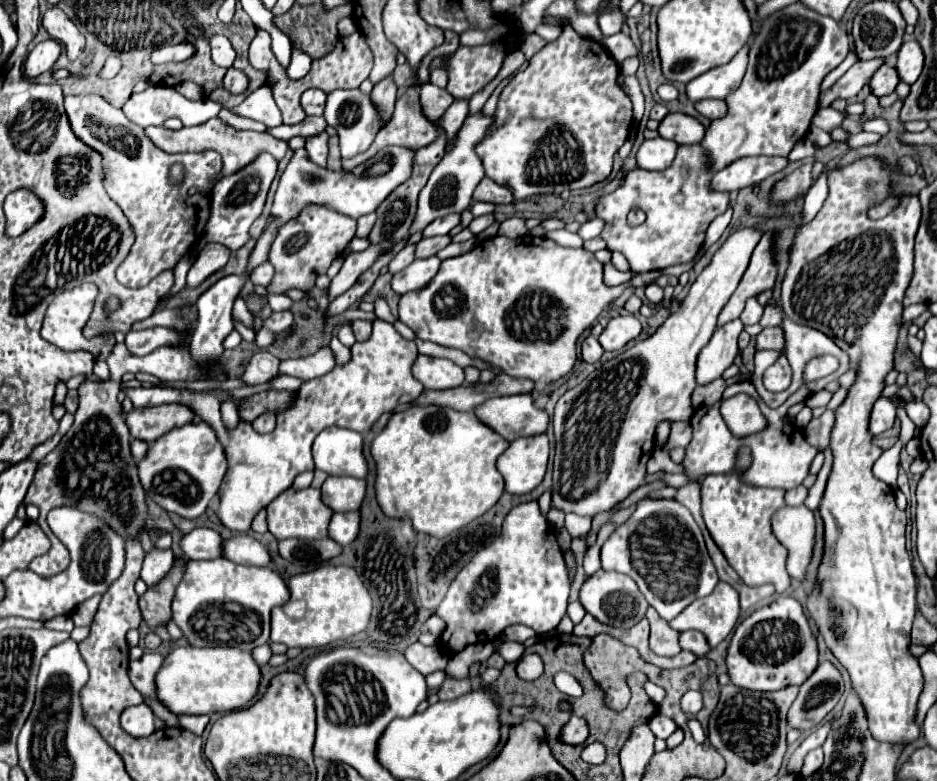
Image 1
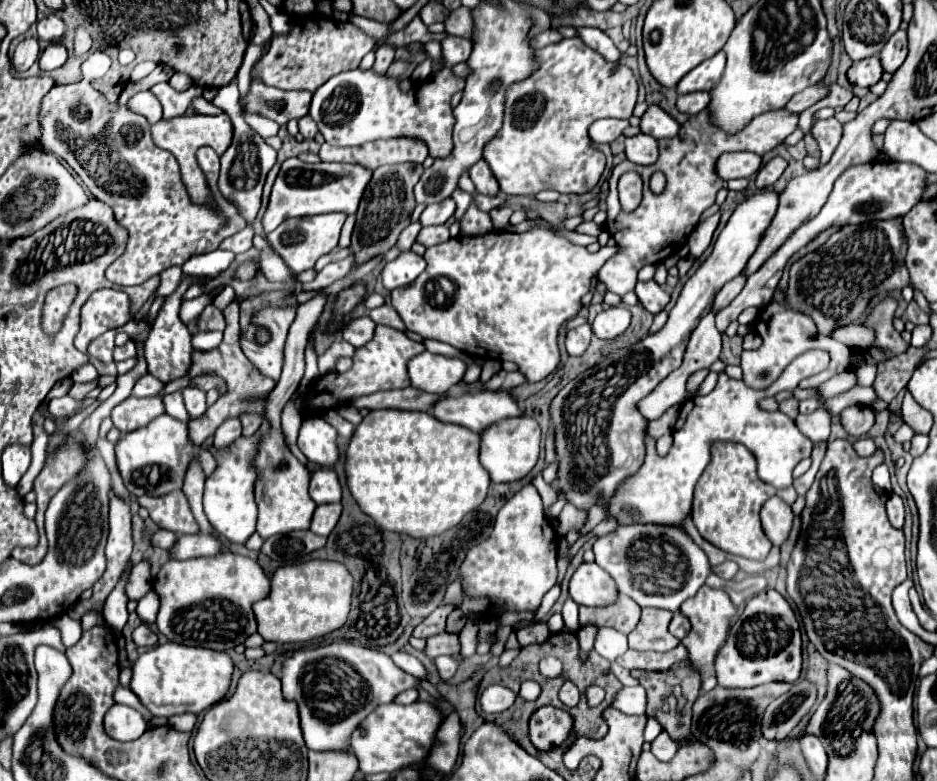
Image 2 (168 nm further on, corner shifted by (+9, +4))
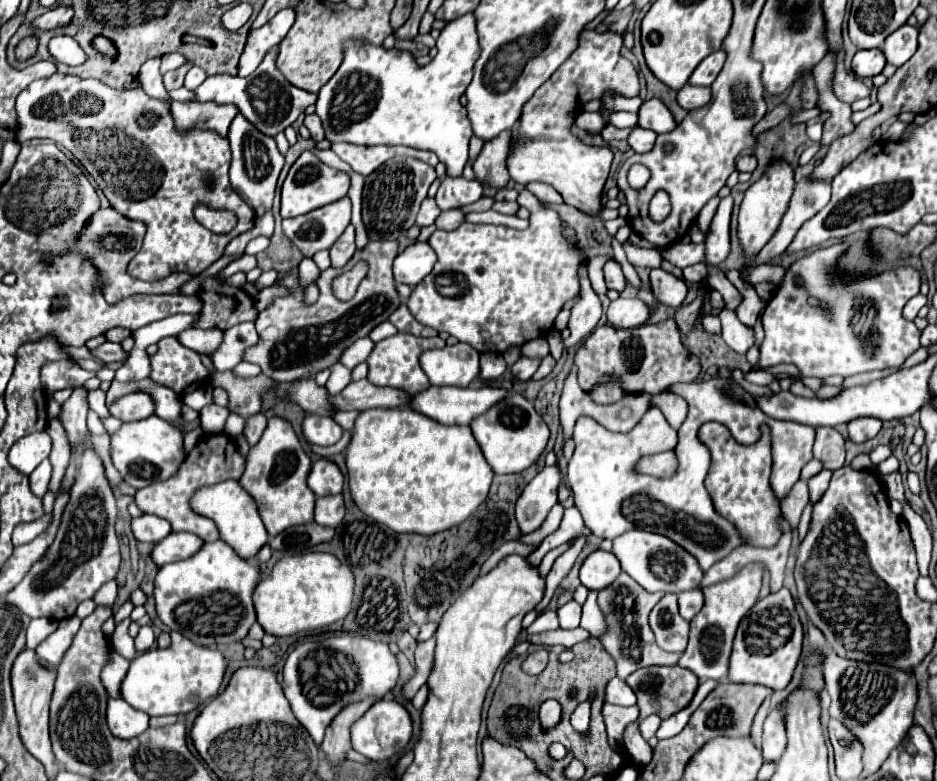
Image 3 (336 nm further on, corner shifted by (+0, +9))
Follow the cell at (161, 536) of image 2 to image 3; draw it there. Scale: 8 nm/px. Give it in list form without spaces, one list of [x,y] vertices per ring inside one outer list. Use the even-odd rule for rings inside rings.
[[[141,515],[131,521],[131,531],[137,541],[157,543],[171,533],[171,525],[157,515]]]

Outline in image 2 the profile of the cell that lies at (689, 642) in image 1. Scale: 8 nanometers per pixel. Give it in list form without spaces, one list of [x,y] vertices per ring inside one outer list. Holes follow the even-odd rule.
[[[676,612],[674,618],[672,618],[672,622],[670,622],[670,628],[668,630],[670,630],[672,636],[676,636],[678,640],[682,640],[690,632],[690,622],[680,612]]]

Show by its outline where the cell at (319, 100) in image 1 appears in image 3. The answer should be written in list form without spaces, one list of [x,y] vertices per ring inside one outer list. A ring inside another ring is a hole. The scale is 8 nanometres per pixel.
[[[273,47],[267,57],[263,59],[263,63],[257,67],[255,73],[251,73],[249,77],[229,77],[229,75],[215,75],[209,77],[203,85],[199,85],[193,93],[197,97],[197,101],[215,101],[215,103],[235,103],[241,111],[241,115],[253,123],[263,135],[275,137],[277,133],[281,133],[285,127],[289,127],[291,123],[297,121],[297,117],[317,101],[315,93],[297,89],[295,85],[291,85],[289,81],[285,81],[285,77],[277,71],[275,67],[275,51],[277,47]]]

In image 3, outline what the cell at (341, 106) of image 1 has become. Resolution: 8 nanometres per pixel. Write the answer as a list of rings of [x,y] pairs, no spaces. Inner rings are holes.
[[[465,13],[443,27],[437,39],[437,55],[425,67],[419,67],[409,51],[399,51],[395,47],[385,49],[383,45],[373,45],[363,39],[345,41],[343,63],[337,73],[321,87],[317,99],[317,115],[323,121],[325,139],[329,143],[347,141],[355,145],[407,145],[415,149],[427,149],[447,165],[449,175],[461,175],[469,157],[469,139],[473,131],[467,111],[459,99],[471,83],[473,63],[477,57],[479,43],[473,13]]]

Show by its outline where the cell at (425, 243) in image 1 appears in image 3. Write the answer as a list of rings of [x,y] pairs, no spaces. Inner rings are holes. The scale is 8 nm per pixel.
[[[449,209],[449,211],[443,211],[443,213],[437,217],[435,225],[437,225],[437,229],[453,231],[453,229],[457,229],[463,221],[465,221],[465,213],[463,213],[461,209]]]

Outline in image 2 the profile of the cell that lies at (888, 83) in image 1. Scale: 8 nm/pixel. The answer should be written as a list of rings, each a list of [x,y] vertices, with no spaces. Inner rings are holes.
[[[870,56],[868,60],[856,62],[856,64],[848,70],[848,80],[850,80],[854,86],[870,88],[870,86],[874,86],[876,82],[880,82],[882,72],[884,72],[884,70],[882,70],[880,58],[878,58],[878,56]]]

